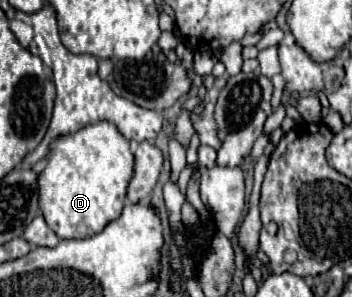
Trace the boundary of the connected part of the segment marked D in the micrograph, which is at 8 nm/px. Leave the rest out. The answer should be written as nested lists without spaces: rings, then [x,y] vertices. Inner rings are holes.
[[[109,121],[87,125],[51,143],[47,165],[39,173],[39,207],[59,239],[85,239],[121,215],[131,177],[133,153],[119,129]]]

